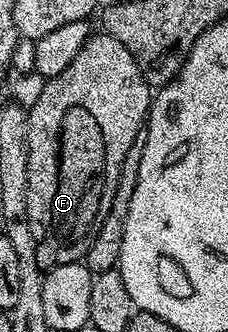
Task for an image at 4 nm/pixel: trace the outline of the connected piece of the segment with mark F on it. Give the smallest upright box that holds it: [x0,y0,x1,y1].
[27,34,153,237]

